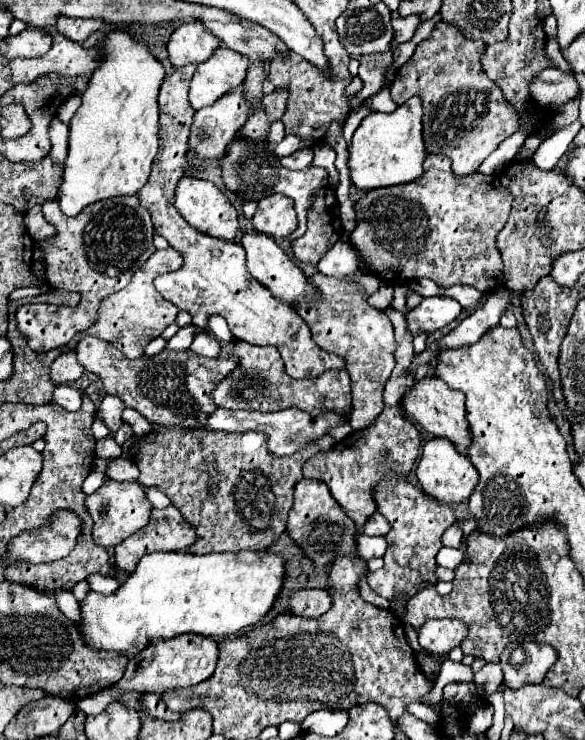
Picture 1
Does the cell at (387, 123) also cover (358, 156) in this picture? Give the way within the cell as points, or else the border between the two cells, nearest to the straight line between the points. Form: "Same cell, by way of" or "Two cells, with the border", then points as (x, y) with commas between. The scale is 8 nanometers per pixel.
Same cell, by way of (372, 141)

